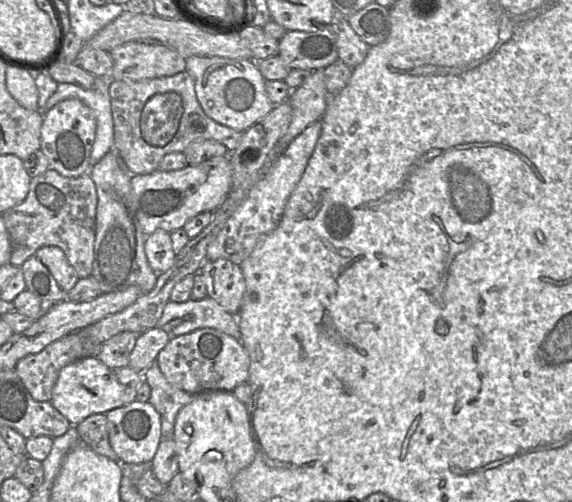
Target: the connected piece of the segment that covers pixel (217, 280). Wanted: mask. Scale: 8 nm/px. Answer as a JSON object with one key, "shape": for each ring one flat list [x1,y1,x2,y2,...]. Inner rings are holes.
{"shape":[[224,258,206,260,199,272,203,276,208,296,228,313,237,316,246,289,240,266]]}

